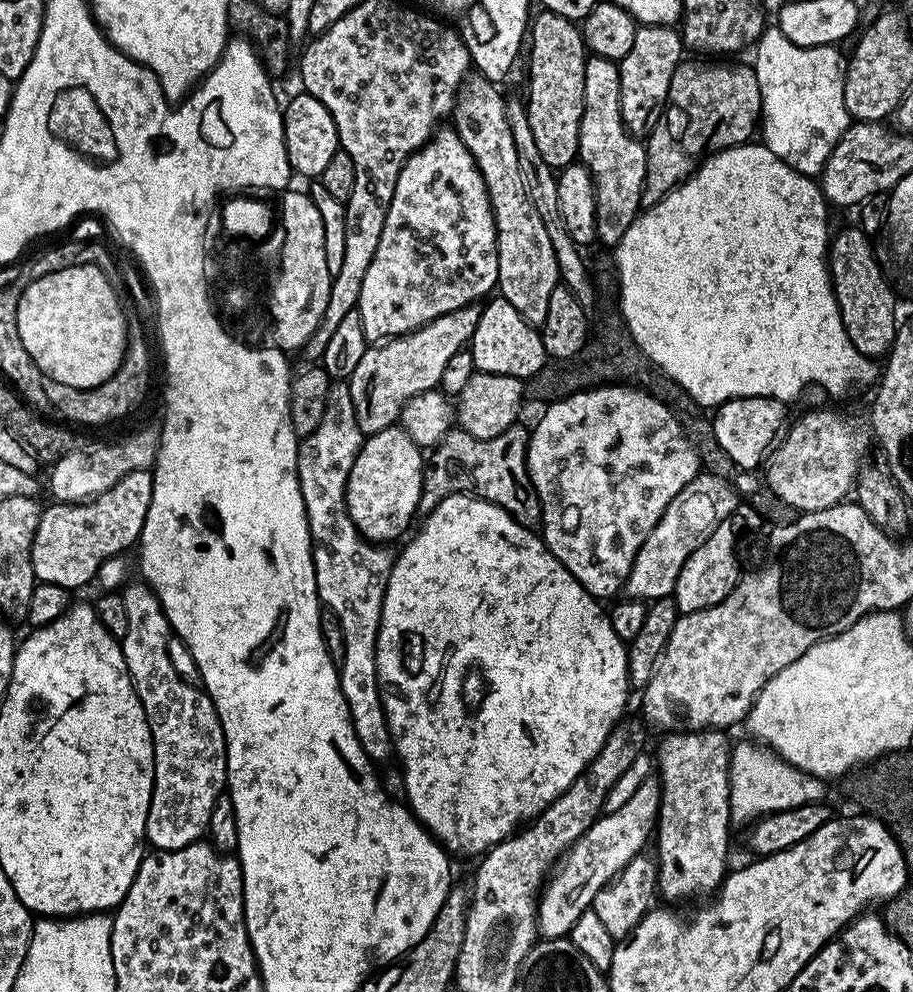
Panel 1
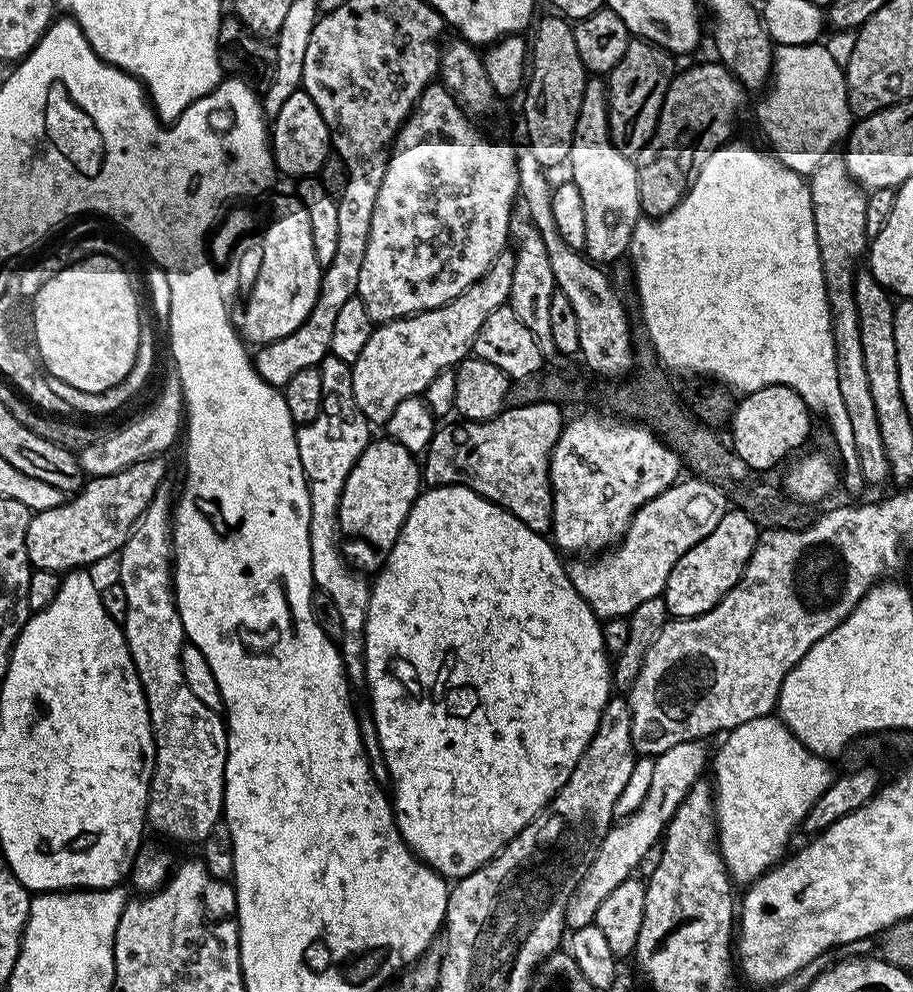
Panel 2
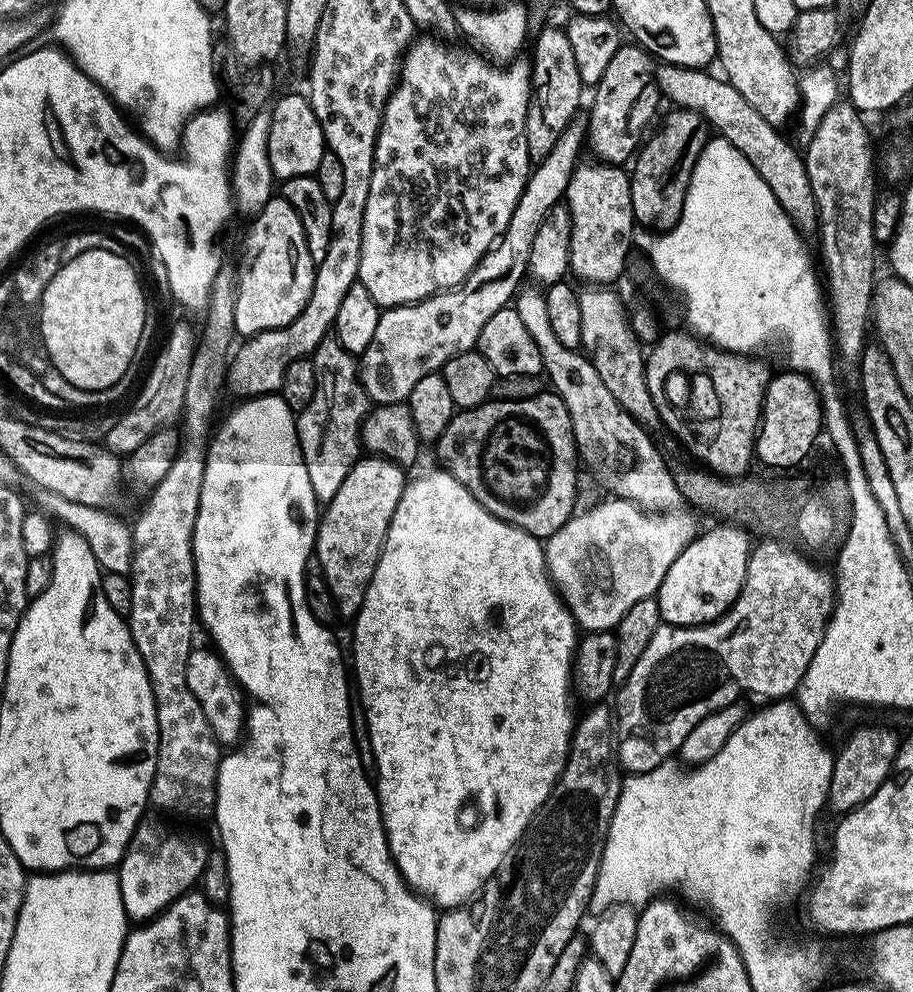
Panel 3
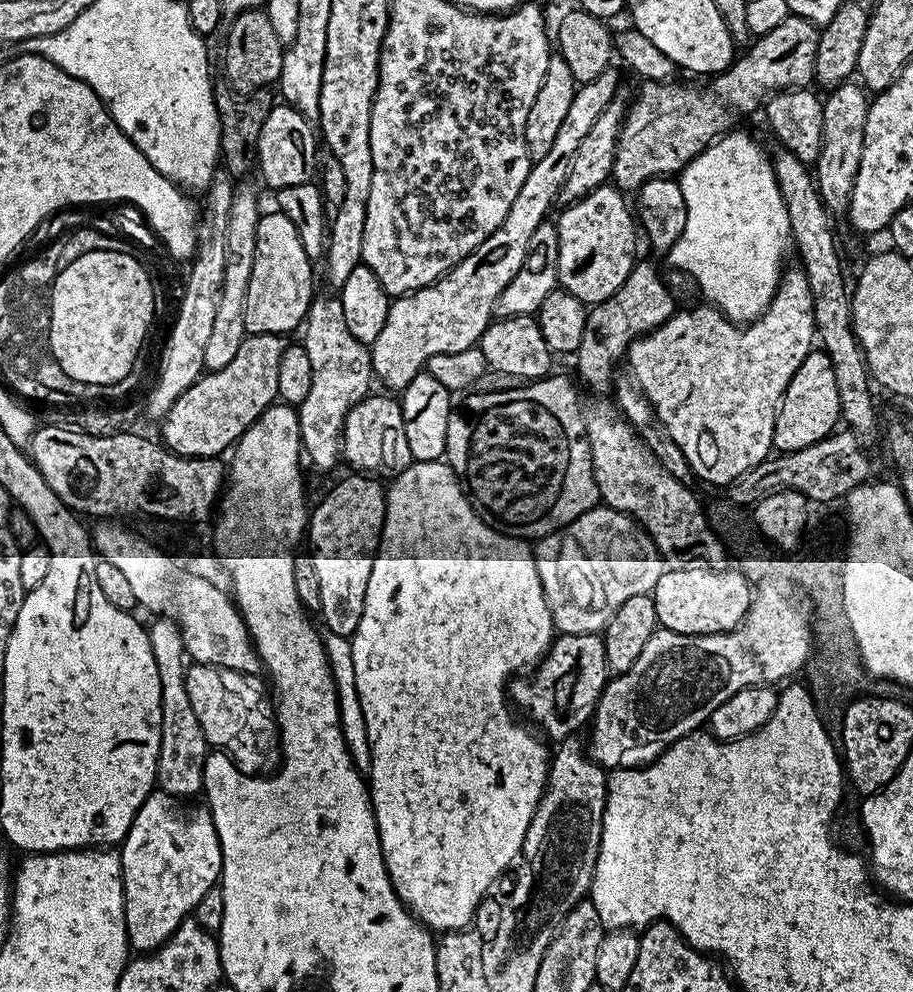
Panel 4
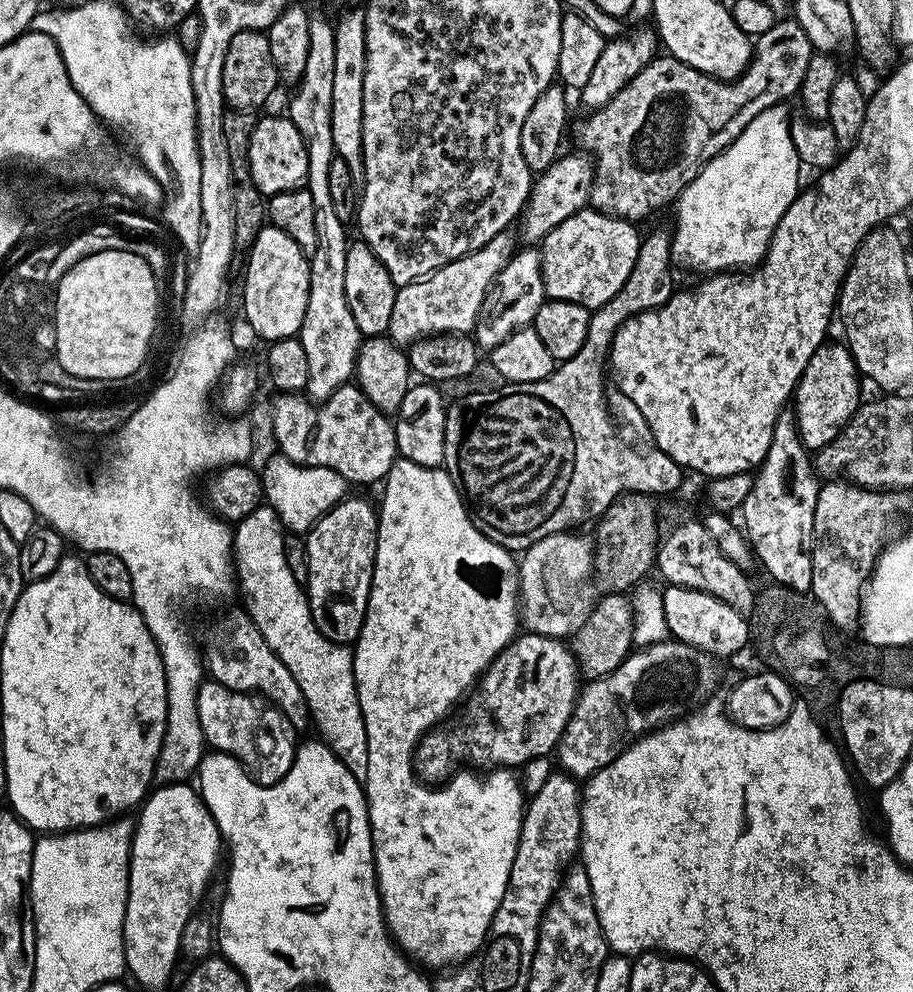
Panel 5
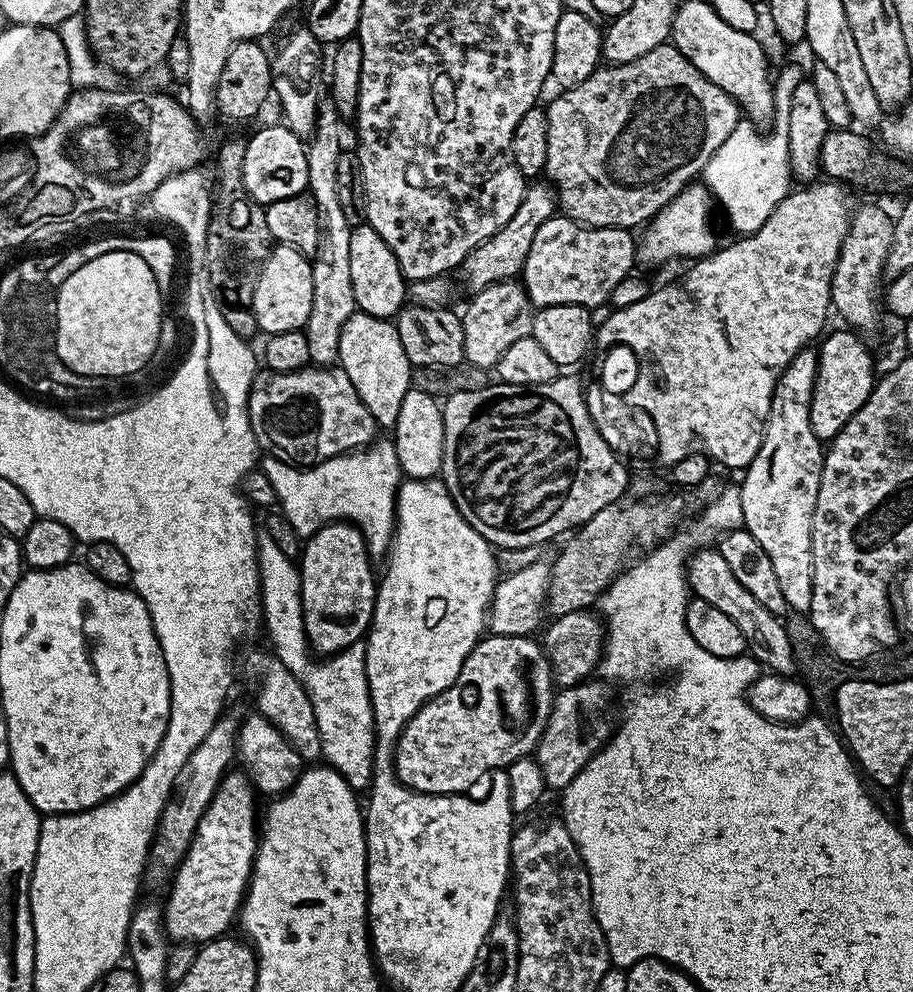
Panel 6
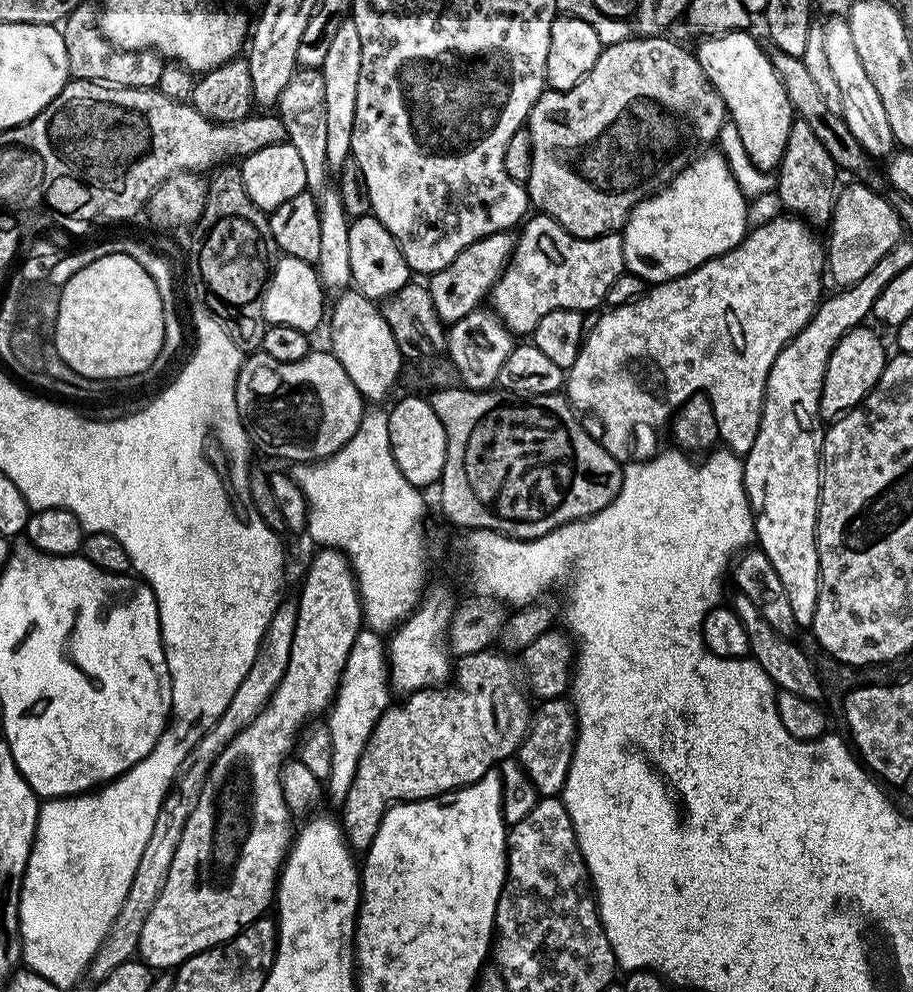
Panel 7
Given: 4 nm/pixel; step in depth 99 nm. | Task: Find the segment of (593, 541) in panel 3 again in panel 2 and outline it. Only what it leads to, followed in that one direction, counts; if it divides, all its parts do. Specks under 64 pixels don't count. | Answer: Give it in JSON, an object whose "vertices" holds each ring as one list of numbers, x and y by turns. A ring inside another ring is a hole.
{"vertices":[[699,478,681,479,671,484,666,491,658,494,650,502,646,502,632,515,632,525,624,531,623,536,611,550,595,558,573,559,576,561,567,565,570,582,574,590,582,594,584,601,592,607,594,614,600,617,601,621,613,620,615,616,627,618,635,608,642,606,642,602,650,602,650,598,663,593,666,582,670,578,670,570,674,570,678,558,682,558,686,550,702,542,702,538,706,538,706,534,710,534,710,530,714,530,714,526,722,522,728,511,730,511,730,501,718,486]]}

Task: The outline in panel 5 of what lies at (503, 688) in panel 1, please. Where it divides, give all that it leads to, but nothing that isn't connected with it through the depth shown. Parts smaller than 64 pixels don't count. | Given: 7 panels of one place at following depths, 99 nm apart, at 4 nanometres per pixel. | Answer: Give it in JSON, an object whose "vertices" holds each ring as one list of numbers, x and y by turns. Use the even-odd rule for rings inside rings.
{"vertices":[[397,458,390,466,386,479,383,481,384,501,378,504,378,519,380,525,376,531,376,561,374,562,374,574,372,575,372,585,370,586,370,598,368,599,368,612,364,616,364,625,360,631,360,637,354,641,353,651,353,676,356,679,358,705,362,710,362,718,365,719,366,740,369,743,369,758,367,759,366,778,362,783,364,789,364,799,368,802,368,821,370,822,370,830,372,831,372,849,374,850,374,863,376,864,376,881,380,887,380,901,384,907,384,921,388,923,388,932,392,935,392,939,396,941,401,952,407,954,417,965,423,966,425,969,436,968,443,969,445,966,455,965,457,962,463,962,478,951,484,945,484,939,488,936,488,927,494,918,494,914,498,910,498,906,502,902,502,898,506,894,506,886,508,879,512,873,512,863,514,862,514,854,518,850,518,838,522,830,522,822,524,821,524,810,526,807,526,793,520,783,520,777,515,771,499,766,491,769,487,774,477,774,472,770,460,770,455,773,447,782,441,783,439,786,429,786,421,781,416,774,414,767,414,757,416,754,416,745,420,743,422,730,431,730,441,723,440,720,460,699,463,701,465,697,473,691,474,685,484,675,484,671,492,664,492,660,499,652,502,652,507,644,512,643,518,635,518,629,522,624,522,613,520,611,520,573,518,571,518,560,509,549,501,546,498,542,494,542,490,538,486,538,486,534,482,534,482,530,476,528,475,522,472,520,468,511,468,505,455,482,452,481,452,475,443,467,427,468,426,466,418,466,418,462,410,462,403,458]]}

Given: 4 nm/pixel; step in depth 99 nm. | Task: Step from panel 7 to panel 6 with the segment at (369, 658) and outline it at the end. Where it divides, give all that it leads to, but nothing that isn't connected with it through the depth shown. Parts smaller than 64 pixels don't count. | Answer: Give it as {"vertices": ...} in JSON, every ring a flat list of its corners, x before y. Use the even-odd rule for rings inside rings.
{"vertices":[[265,530,257,533,256,548,262,624,265,633,268,632,271,651,307,691,318,721,319,736,322,738,321,755,325,763,342,774,353,791,367,791,372,782,375,724,369,680,366,678,366,642,361,640,341,652,315,658,305,638,299,567,279,550]]}

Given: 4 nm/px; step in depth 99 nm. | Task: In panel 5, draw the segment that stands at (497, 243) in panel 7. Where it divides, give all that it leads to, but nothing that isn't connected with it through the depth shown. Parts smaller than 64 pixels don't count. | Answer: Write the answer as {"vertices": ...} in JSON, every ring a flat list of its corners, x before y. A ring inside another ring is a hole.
{"vertices":[[579,151,561,155,546,170,539,173,532,181,532,193,524,205,522,215,519,217,520,232,518,236,525,245,539,245,554,230,554,226,562,226,566,218,583,212,589,207,592,199,592,170,593,161]]}

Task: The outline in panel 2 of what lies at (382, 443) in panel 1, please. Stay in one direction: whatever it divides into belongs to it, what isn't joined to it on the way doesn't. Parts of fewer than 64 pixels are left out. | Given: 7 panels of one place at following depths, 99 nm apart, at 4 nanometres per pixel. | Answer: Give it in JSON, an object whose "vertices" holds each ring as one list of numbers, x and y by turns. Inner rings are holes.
{"vertices":[[373,439,366,446,366,450,362,450,358,462,354,462,354,470,350,470,346,478,346,486,340,499,338,532,342,537,344,559,365,574,375,573,386,562,390,550,394,550,394,542,398,542,398,534,410,514,413,502,422,491,422,468,417,457,396,440,383,439]]}

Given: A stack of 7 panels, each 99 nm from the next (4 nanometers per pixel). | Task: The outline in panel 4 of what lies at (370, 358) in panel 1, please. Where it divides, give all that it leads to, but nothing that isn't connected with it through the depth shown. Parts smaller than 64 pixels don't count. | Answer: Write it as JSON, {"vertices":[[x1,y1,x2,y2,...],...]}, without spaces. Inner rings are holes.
{"vertices":[[612,66,598,74,594,82,579,85,566,119,550,146,550,154,533,163,502,226,498,226,498,230,482,242,482,246,462,258,462,262,455,264,439,280,416,292,395,297,389,303,386,323,370,345,372,370,379,383,381,380,388,388,402,390,421,372,428,360,434,358,434,354,454,354,479,345,480,336,494,319,502,290,510,286,514,274,518,274,518,270,522,270,522,262,526,262,530,237,540,224,549,219,548,211,552,203,557,203,568,172,572,169,578,145,586,134,590,134,590,126,598,122,598,114,602,114,602,110,617,99,619,88,620,76]]}

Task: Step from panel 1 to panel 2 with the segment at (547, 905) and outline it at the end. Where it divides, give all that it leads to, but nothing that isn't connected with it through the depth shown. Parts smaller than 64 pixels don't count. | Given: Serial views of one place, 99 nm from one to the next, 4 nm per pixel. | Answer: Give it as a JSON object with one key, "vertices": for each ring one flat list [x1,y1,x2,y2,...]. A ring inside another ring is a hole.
{"vertices":[[687,740,670,746,670,750,659,753,652,761,652,774,648,777,650,790,646,798,636,808,627,813,624,821,613,823,602,842,596,848,596,857,589,864,586,874,578,882,576,893,568,900,564,923,575,930,595,921,598,906,622,881,629,879,632,872,648,856,648,851,661,843,664,829,668,827,674,810,682,802,689,789,705,775,704,767,710,764,710,748,704,740]]}

